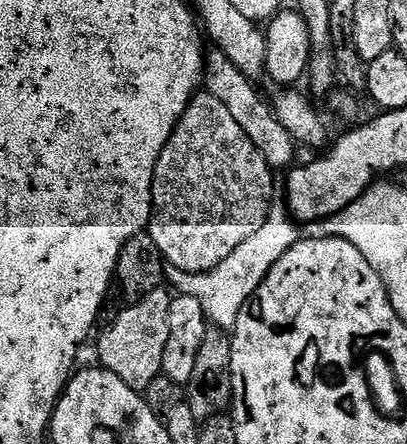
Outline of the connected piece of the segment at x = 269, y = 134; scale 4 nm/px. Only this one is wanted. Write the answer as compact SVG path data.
M217 49L207 52L204 77L205 90L212 94L214 98L220 99L220 103L228 108L228 111L232 114L232 119L236 120L236 123L243 128L244 133L248 135L248 139L256 144L256 149L264 156L270 167L276 171L289 168L295 162L297 144L275 117L271 104L268 101L266 103L256 91L251 78L245 76L226 57L224 52Z

